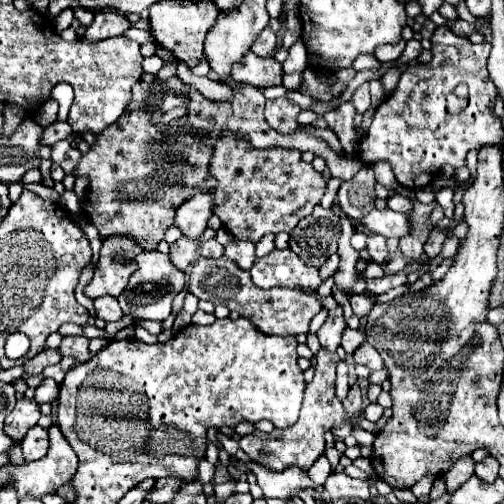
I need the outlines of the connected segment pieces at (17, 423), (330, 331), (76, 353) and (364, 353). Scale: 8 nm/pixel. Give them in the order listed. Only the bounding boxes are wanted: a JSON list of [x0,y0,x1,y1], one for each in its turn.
[[5,398,41,440],[317,316,345,352],[59,336,91,362],[353,342,383,370]]

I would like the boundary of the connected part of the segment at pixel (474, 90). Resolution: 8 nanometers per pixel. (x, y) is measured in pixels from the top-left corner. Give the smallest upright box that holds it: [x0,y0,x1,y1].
[359,26,503,188]

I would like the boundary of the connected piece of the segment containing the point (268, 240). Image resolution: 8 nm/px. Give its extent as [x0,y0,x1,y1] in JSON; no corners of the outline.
[255,234,275,258]

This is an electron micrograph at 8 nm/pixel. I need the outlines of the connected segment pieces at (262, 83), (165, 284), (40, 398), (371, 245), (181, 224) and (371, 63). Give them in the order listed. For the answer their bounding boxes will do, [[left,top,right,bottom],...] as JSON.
[[231,52,283,88],[119,250,185,320],[35,378,59,404],[367,234,389,264],[175,192,211,240],[353,54,381,70]]

